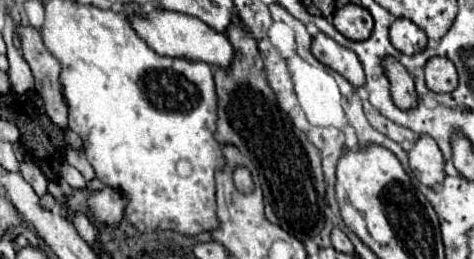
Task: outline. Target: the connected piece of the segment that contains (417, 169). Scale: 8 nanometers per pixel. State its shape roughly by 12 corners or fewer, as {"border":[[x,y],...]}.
{"border":[[427,135],[409,151],[413,175],[427,187],[445,179],[441,149]]}

